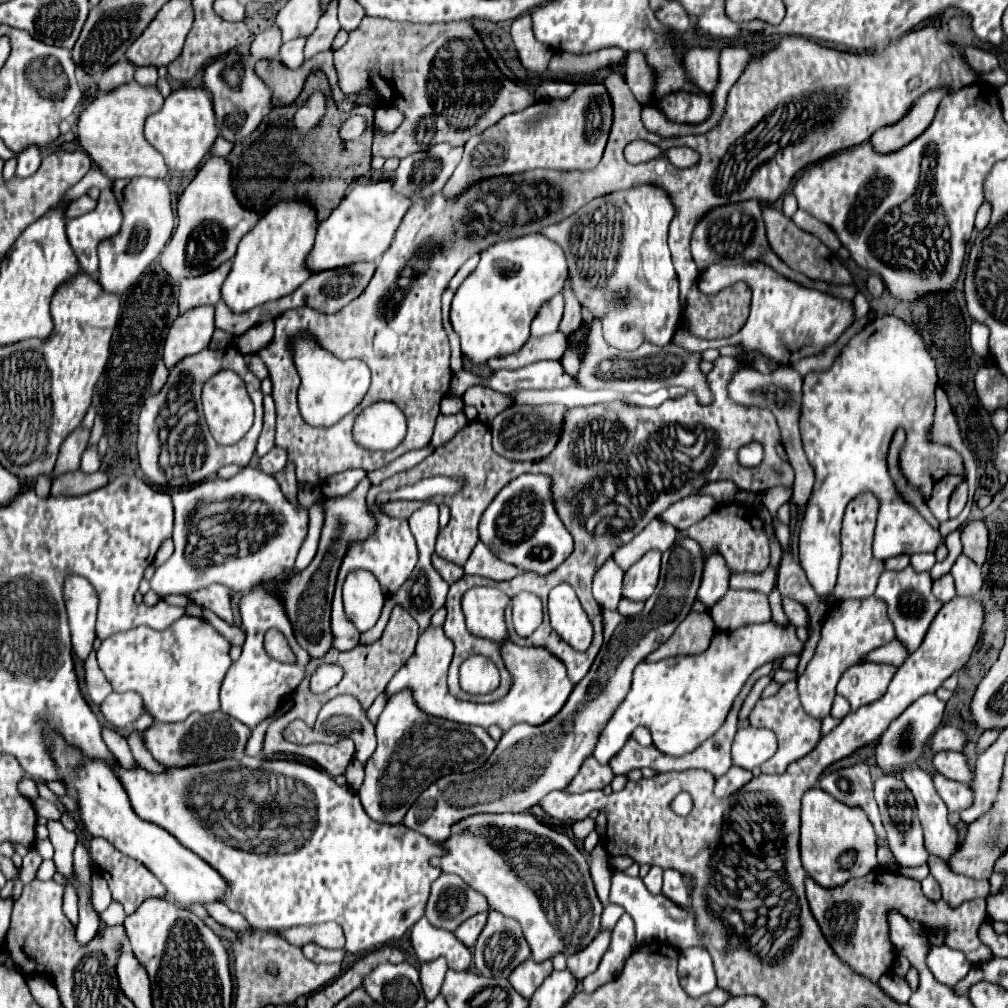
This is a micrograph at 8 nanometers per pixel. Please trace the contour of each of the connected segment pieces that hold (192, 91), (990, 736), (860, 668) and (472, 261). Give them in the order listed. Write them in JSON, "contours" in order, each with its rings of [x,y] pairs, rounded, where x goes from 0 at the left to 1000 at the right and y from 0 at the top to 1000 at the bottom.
{"contours":[[[[178,87],[170,91],[164,97],[162,107],[144,119],[144,137],[156,151],[162,153],[170,171],[193,169],[215,135],[217,127],[211,113],[209,93],[201,87]]],[[[983,724],[983,726],[975,726],[973,730],[971,730],[971,734],[969,734],[969,748],[973,748],[983,736],[987,736],[989,734],[989,730],[991,730],[991,724]]],[[[856,657],[844,661],[840,667],[836,667],[830,679],[830,688],[838,690],[844,696],[844,704],[850,704],[852,700],[872,694],[878,688],[888,667],[890,663],[884,659]]],[[[471,254],[471,256],[465,256],[465,260],[463,260],[459,266],[455,266],[455,270],[453,270],[453,272],[449,274],[449,278],[445,280],[449,288],[451,288],[451,286],[453,286],[453,284],[455,284],[455,282],[457,282],[457,280],[459,280],[459,278],[465,274],[465,272],[467,272],[467,268],[473,264],[473,260],[475,260],[475,254]]]]}

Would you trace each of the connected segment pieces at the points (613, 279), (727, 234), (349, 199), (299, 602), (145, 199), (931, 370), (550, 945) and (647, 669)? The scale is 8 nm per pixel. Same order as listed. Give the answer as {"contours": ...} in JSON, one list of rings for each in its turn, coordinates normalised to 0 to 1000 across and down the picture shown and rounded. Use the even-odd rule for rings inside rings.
{"contours":[[[[638,185],[596,194],[568,214],[535,230],[559,246],[566,288],[576,304],[598,315],[598,335],[614,347],[632,347],[638,339],[660,343],[672,325],[676,310],[674,280],[662,241],[668,214],[670,206],[662,190]],[[614,288],[620,288],[624,298],[606,298],[606,292]]],[[[749,198],[709,206],[699,216],[695,216],[695,220],[691,224],[693,226],[689,226],[688,236],[686,236],[686,253],[694,271],[701,266],[701,262],[757,260],[757,262],[765,264],[769,270],[773,270],[775,274],[781,274],[783,278],[787,278],[787,280],[791,280],[799,286],[809,286],[813,290],[818,290],[818,292],[834,296],[834,298],[844,298],[848,294],[846,284],[828,284],[828,282],[818,282],[818,280],[811,280],[809,284],[805,284],[805,278],[801,274],[781,266],[781,262],[777,262],[773,258],[773,254],[765,248],[765,244],[761,240],[759,222],[757,222],[757,214],[755,214],[755,202],[749,200]]],[[[386,179],[354,183],[340,200],[328,210],[328,214],[316,222],[313,242],[305,254],[305,266],[309,270],[320,270],[328,266],[348,264],[352,260],[372,260],[386,246],[392,228],[396,226],[408,198],[390,190]]],[[[360,474],[348,488],[340,492],[332,492],[332,494],[324,494],[318,488],[318,484],[309,484],[309,480],[295,480],[295,482],[297,482],[295,496],[301,504],[309,504],[309,500],[316,500],[320,504],[322,516],[320,516],[316,546],[311,558],[307,560],[307,563],[303,563],[301,567],[297,567],[295,571],[287,575],[265,579],[265,583],[269,583],[277,593],[281,593],[281,601],[283,601],[283,607],[287,611],[287,617],[291,621],[297,641],[303,643],[307,651],[320,651],[328,643],[328,633],[330,633],[326,615],[328,615],[328,593],[330,593],[336,560],[340,558],[340,552],[344,550],[344,544],[350,538],[358,538],[364,532],[372,530],[374,516],[364,506],[364,500],[362,500],[362,490],[368,482],[364,474]]],[[[130,177],[114,185],[114,196],[122,210],[120,228],[98,242],[98,282],[104,290],[122,292],[144,266],[162,250],[174,224],[170,190],[164,179]]],[[[888,313],[864,317],[850,333],[846,333],[840,339],[836,351],[828,355],[828,361],[820,365],[820,369],[803,369],[799,373],[793,427],[797,446],[809,468],[809,484],[801,498],[799,512],[795,516],[793,560],[813,591],[820,591],[826,587],[828,569],[834,554],[832,534],[834,534],[836,508],[840,498],[854,488],[866,488],[874,498],[866,536],[866,554],[880,556],[892,550],[906,552],[912,548],[928,548],[930,542],[936,538],[932,526],[924,524],[914,514],[914,510],[908,508],[908,504],[904,504],[892,494],[880,470],[880,444],[888,425],[898,423],[900,417],[906,417],[908,409],[916,409],[916,405],[928,403],[928,383],[930,383],[928,357],[920,349],[914,333],[902,321],[898,321]]],[[[529,808],[465,810],[447,821],[447,831],[439,835],[439,839],[445,845],[430,851],[428,857],[443,867],[453,867],[467,881],[481,887],[487,903],[511,911],[519,921],[519,929],[527,938],[531,954],[545,952],[551,946],[566,948],[582,940],[582,937],[594,927],[598,897],[590,887],[580,847],[568,837],[568,833],[539,819]],[[535,883],[545,883],[549,917],[539,901]]],[[[769,617],[745,619],[721,629],[725,635],[707,635],[697,649],[632,659],[624,688],[594,728],[588,744],[592,756],[602,758],[606,750],[618,742],[632,720],[644,722],[648,740],[658,748],[678,750],[688,746],[715,722],[729,690],[749,663],[797,645],[797,639],[789,631],[789,623],[777,623]]]]}

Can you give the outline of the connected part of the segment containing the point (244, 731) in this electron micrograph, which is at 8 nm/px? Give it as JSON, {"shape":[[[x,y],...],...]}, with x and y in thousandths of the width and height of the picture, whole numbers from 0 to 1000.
{"shape":[[[191,706],[186,710],[186,714],[176,718],[150,718],[146,724],[140,726],[144,742],[150,746],[150,750],[164,762],[184,762],[188,758],[205,758],[215,756],[223,752],[237,752],[241,750],[243,736],[249,730],[249,724],[243,718],[237,718],[237,714],[231,714],[229,710],[217,706],[209,706],[205,710]]]}

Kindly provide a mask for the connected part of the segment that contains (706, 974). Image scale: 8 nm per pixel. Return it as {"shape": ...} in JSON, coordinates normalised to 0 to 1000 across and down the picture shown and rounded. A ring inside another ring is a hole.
{"shape":[[[697,938],[674,944],[674,972],[684,988],[695,988],[711,978],[707,952]]]}

